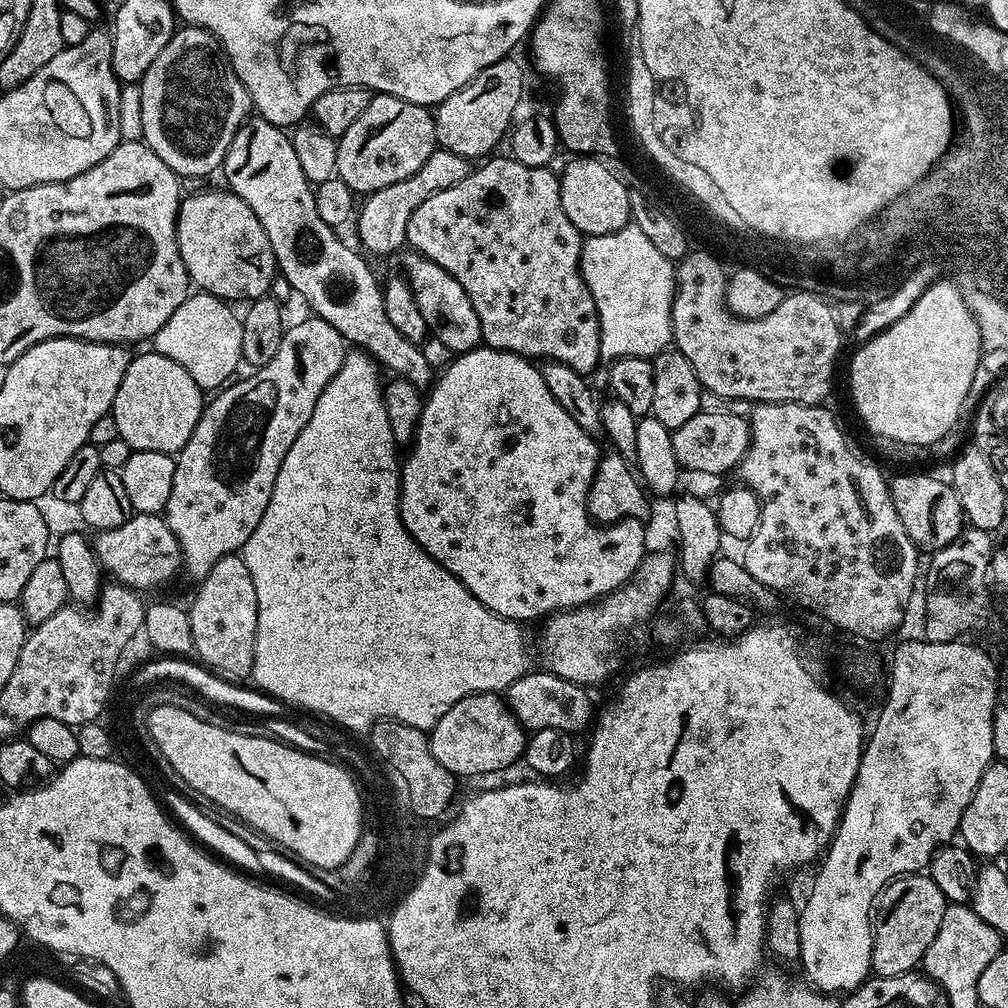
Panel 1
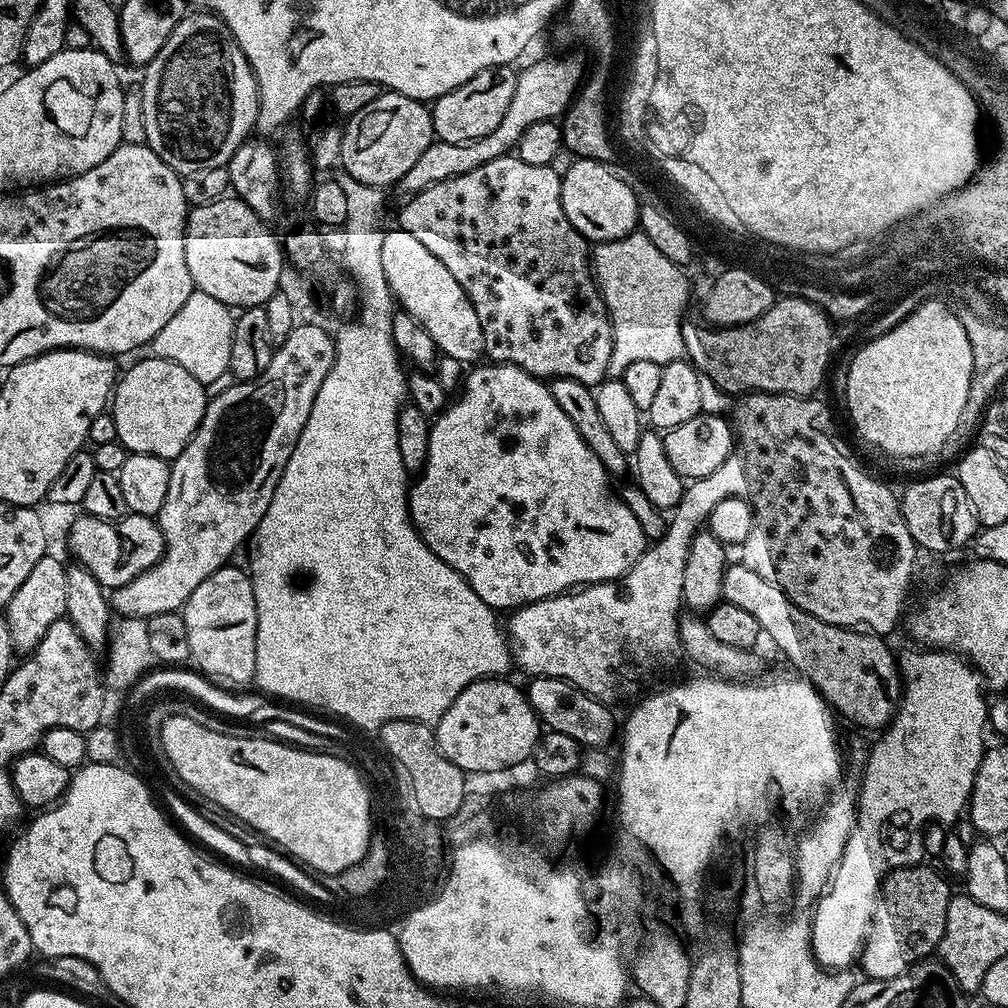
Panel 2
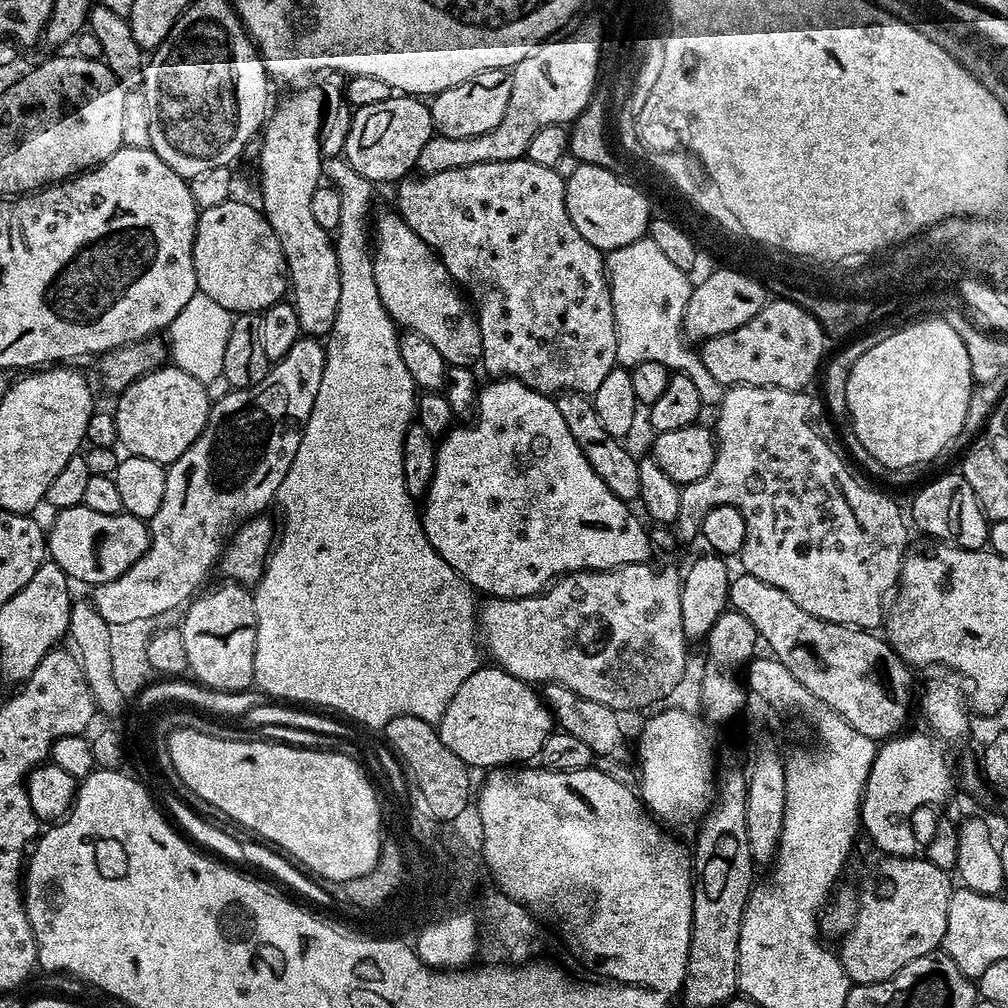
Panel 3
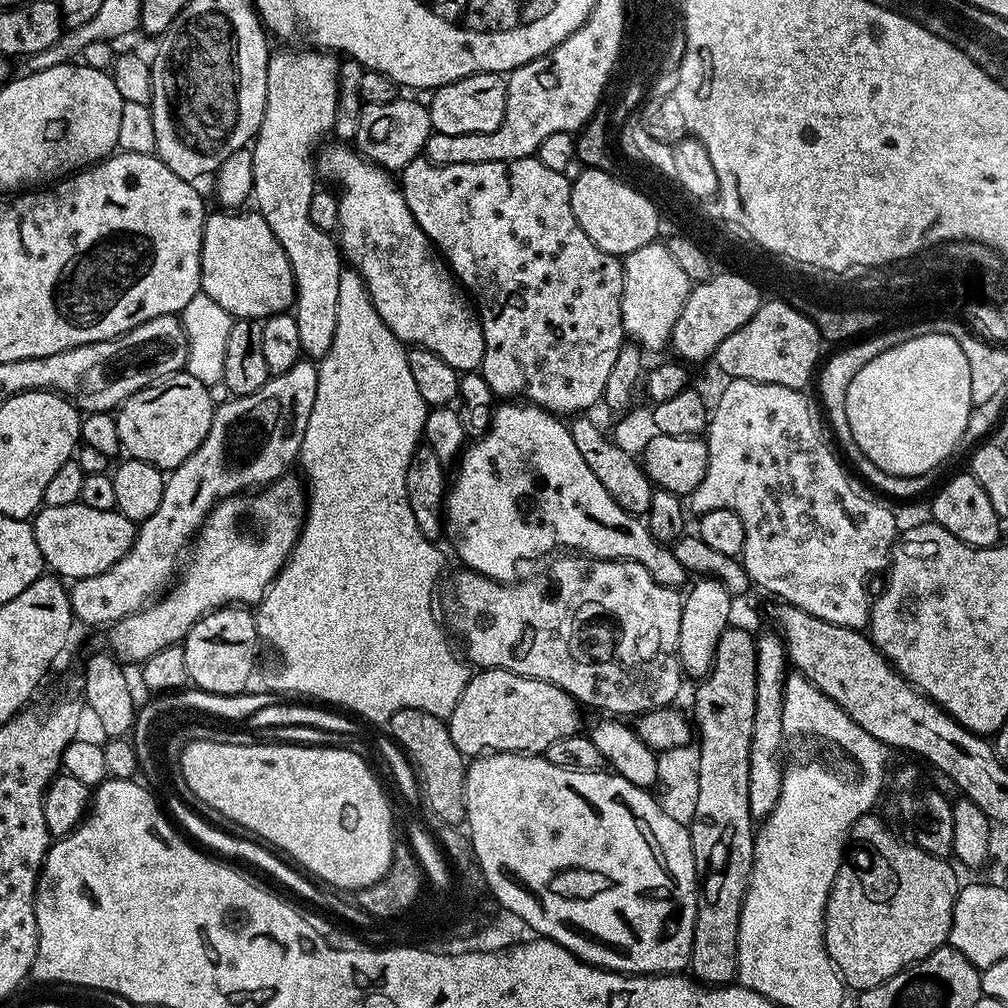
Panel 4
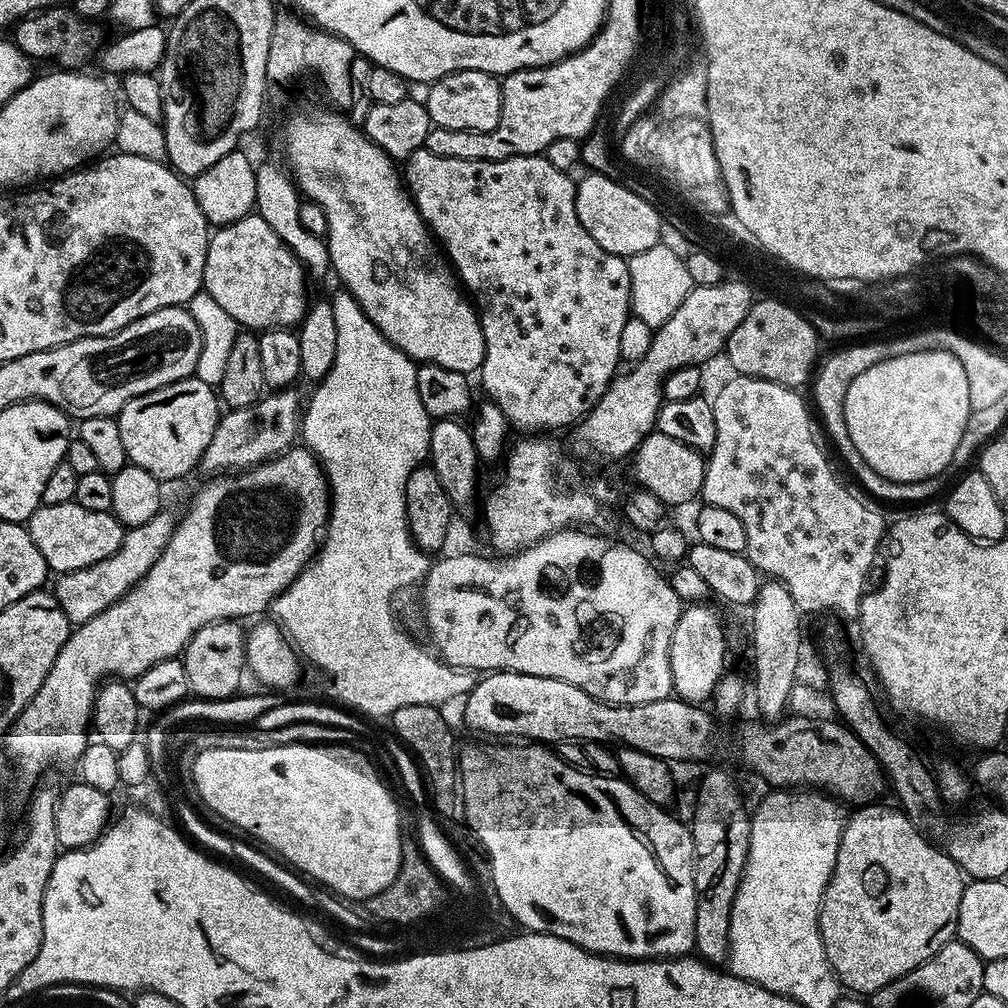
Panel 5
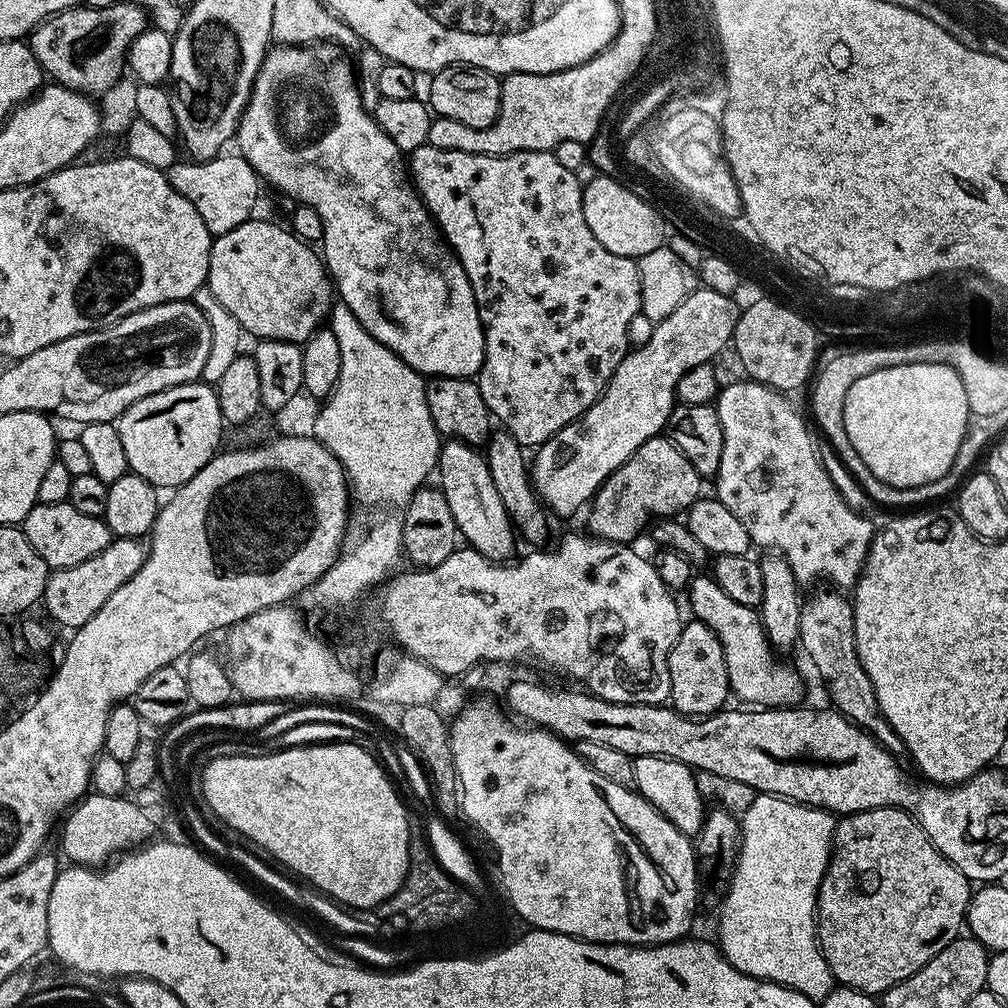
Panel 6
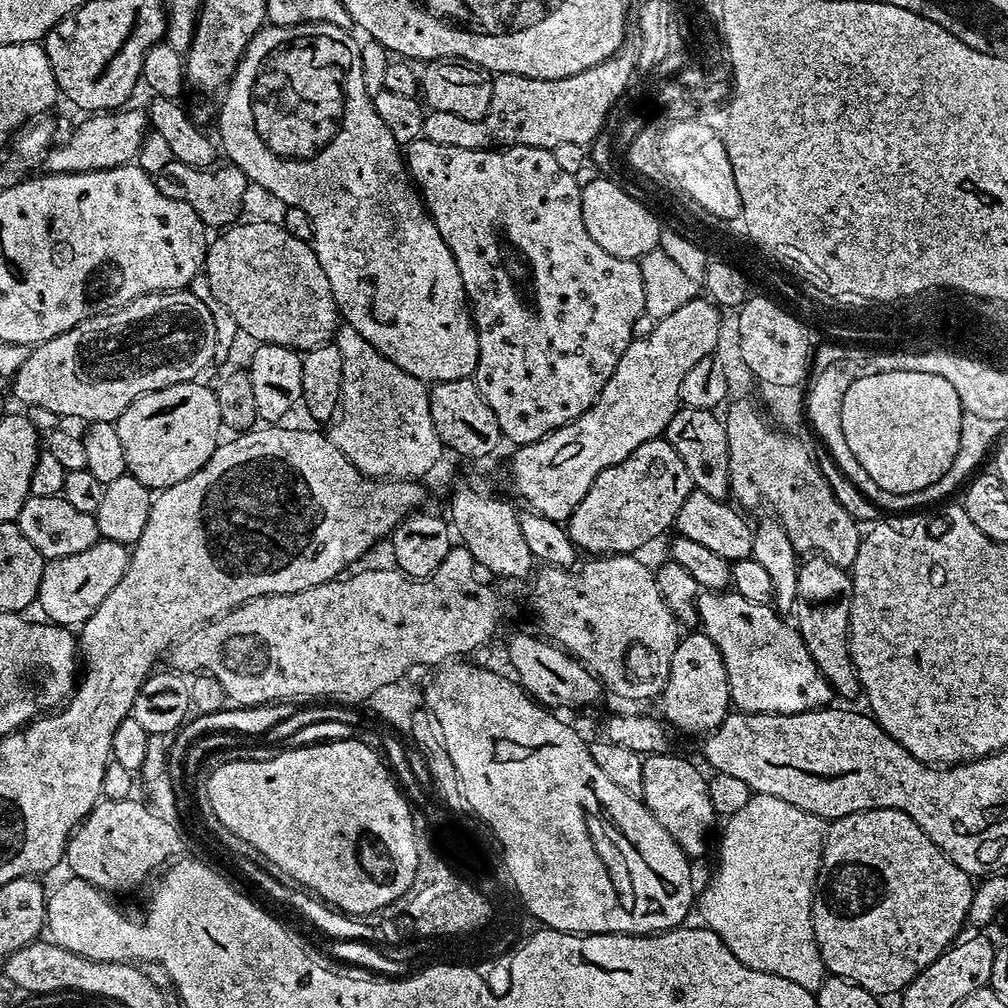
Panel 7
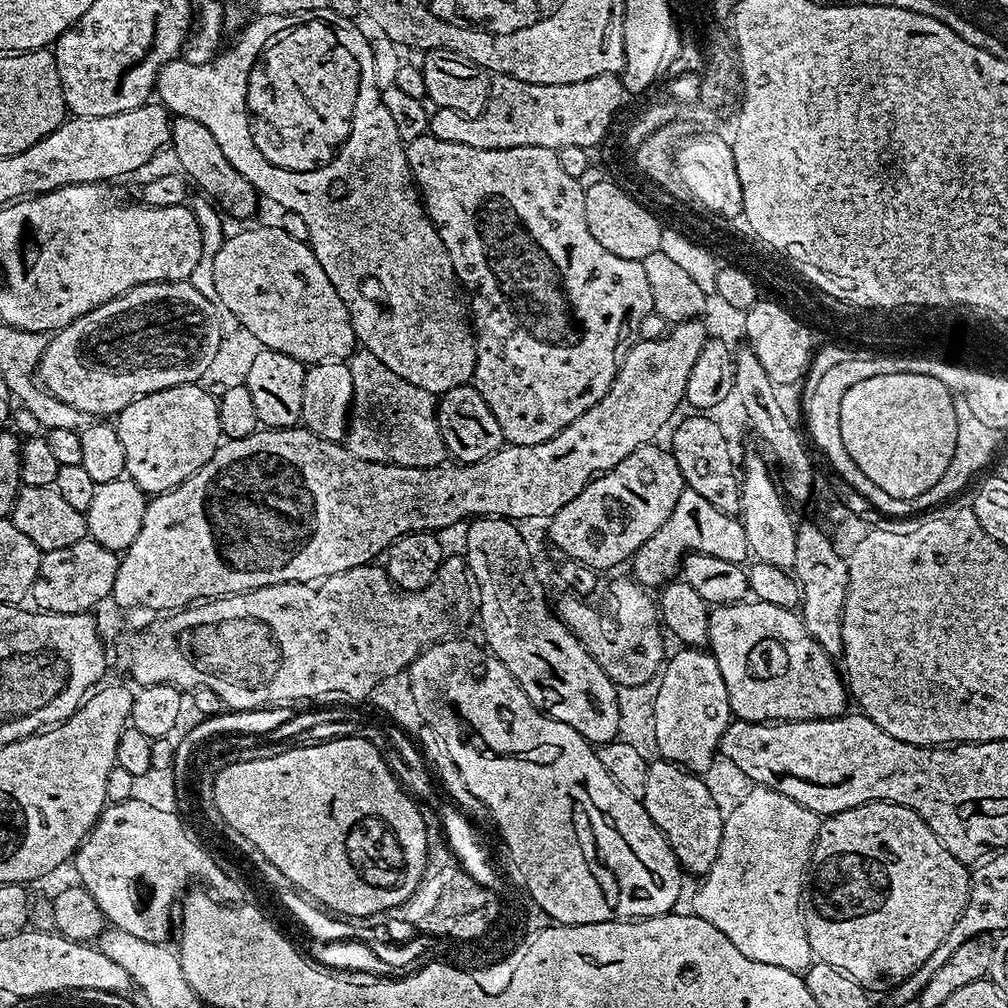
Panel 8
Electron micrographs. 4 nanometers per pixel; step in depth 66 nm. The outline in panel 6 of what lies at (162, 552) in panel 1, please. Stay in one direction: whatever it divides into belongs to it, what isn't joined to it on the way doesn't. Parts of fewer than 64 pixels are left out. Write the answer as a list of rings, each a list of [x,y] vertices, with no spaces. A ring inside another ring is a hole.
[[[37,502],[30,510],[30,514],[26,514],[22,531],[24,537],[30,542],[30,546],[34,546],[34,550],[52,570],[78,566],[78,562],[86,562],[90,558],[94,558],[94,554],[106,550],[106,546],[114,539],[103,518],[81,514],[67,502],[62,504]]]

